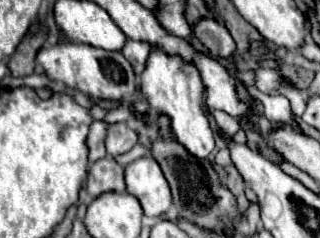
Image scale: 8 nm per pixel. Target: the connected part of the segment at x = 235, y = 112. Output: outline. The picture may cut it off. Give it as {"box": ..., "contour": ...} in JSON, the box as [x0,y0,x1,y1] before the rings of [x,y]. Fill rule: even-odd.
{"box":[193,52,255,122],"contour":[[[197,52],[197,54],[193,54],[193,58],[197,58],[197,66],[201,66],[201,78],[205,82],[205,94],[207,94],[205,102],[209,104],[209,108],[223,110],[223,112],[231,114],[233,118],[241,116],[245,122],[251,122],[255,118],[255,110],[251,106],[239,102],[235,82],[229,76],[227,68],[207,54],[201,56]]]}

